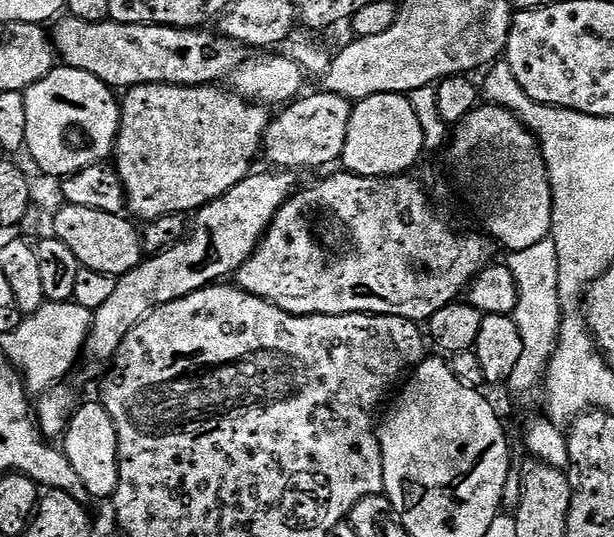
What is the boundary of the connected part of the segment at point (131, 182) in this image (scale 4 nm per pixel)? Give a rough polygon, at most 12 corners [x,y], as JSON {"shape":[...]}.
{"shape":[[140,84],[114,167],[141,221],[253,171],[270,112],[224,86]]}

